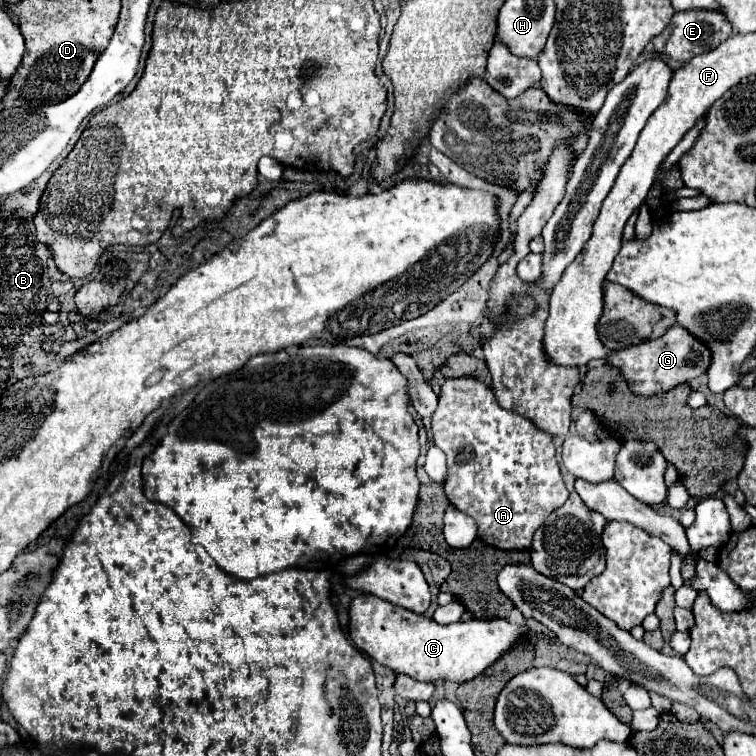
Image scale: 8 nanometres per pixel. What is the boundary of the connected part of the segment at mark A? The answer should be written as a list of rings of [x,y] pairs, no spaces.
[[[474,377],[446,379],[438,395],[438,407],[430,417],[432,441],[446,453],[448,475],[444,493],[448,501],[462,513],[470,515],[478,525],[478,537],[498,549],[528,549],[534,531],[544,519],[568,499],[560,467],[556,461],[556,445],[550,435],[538,431],[524,415],[500,407],[494,391]]]

